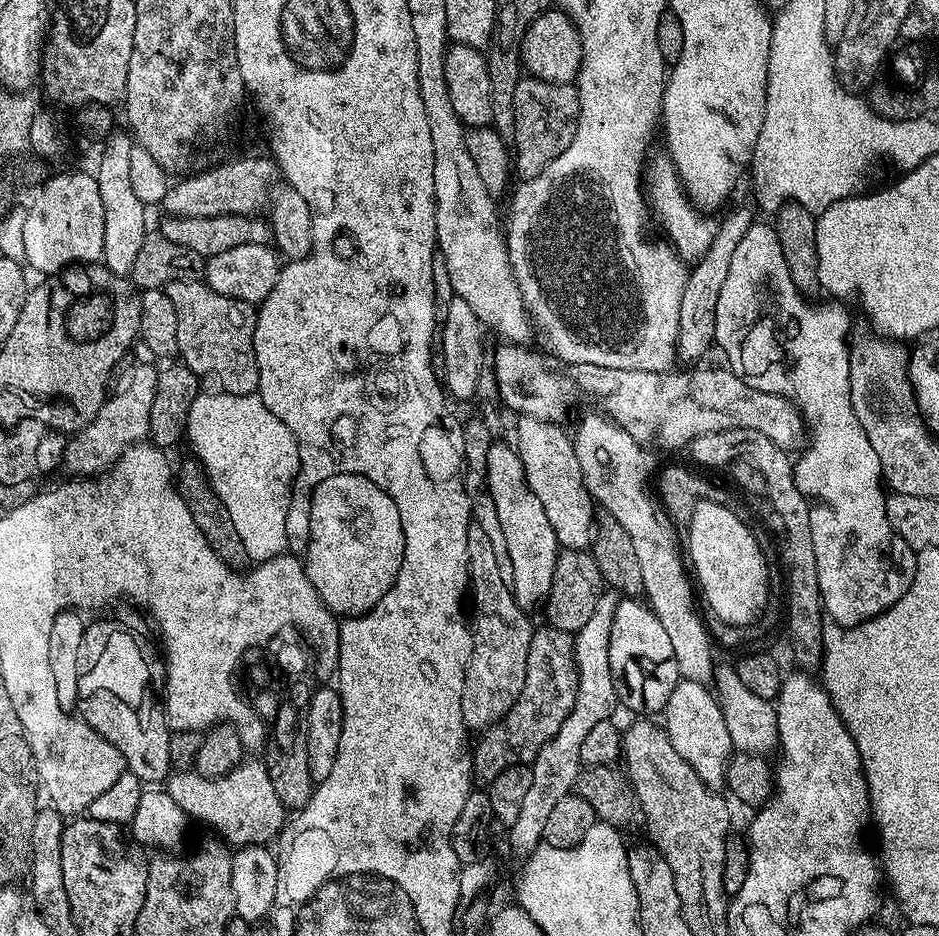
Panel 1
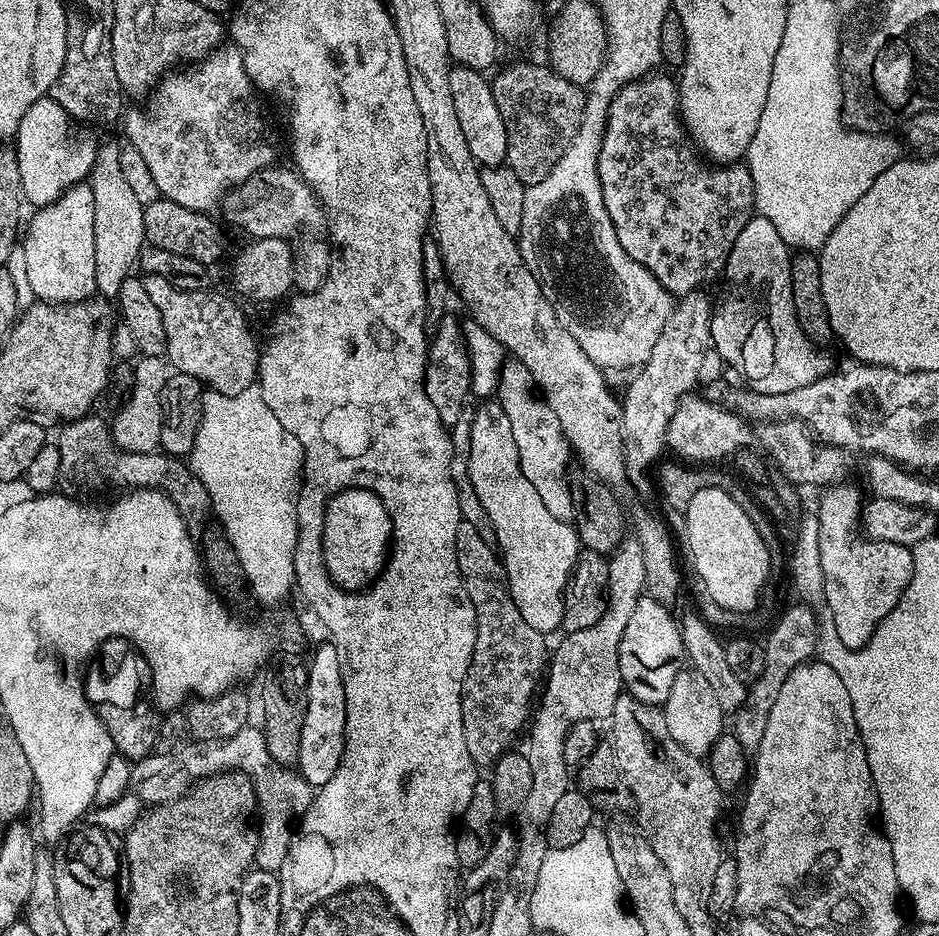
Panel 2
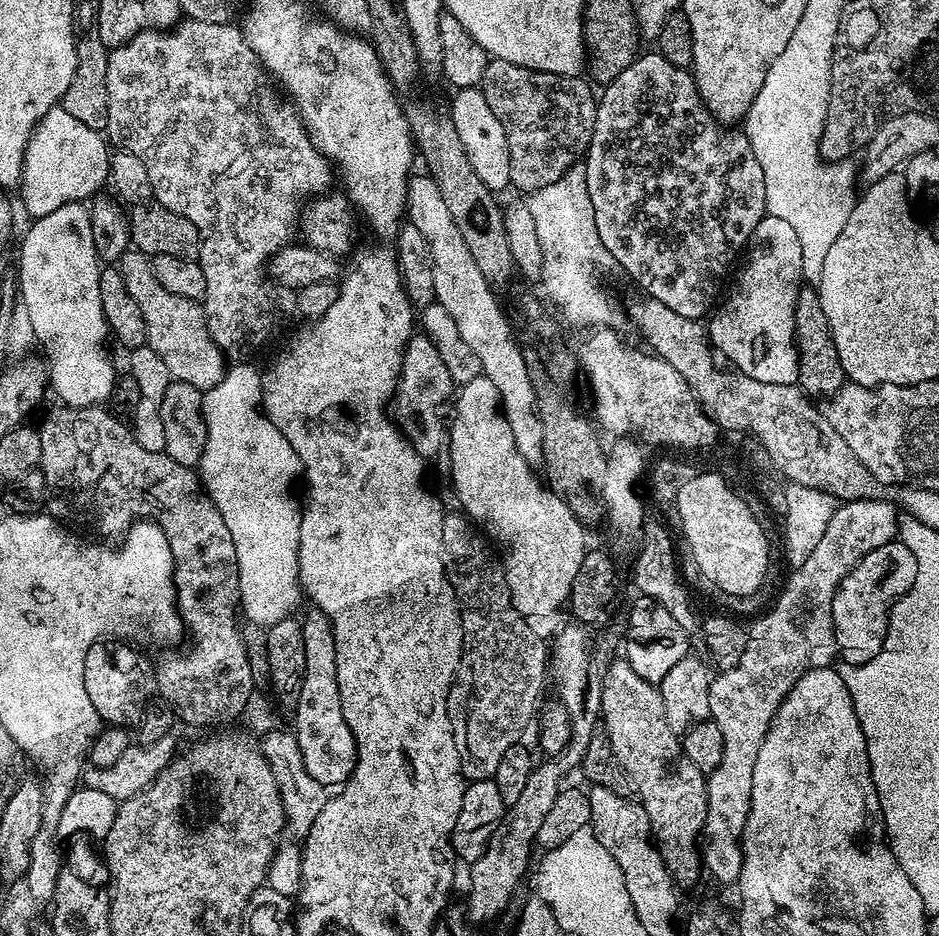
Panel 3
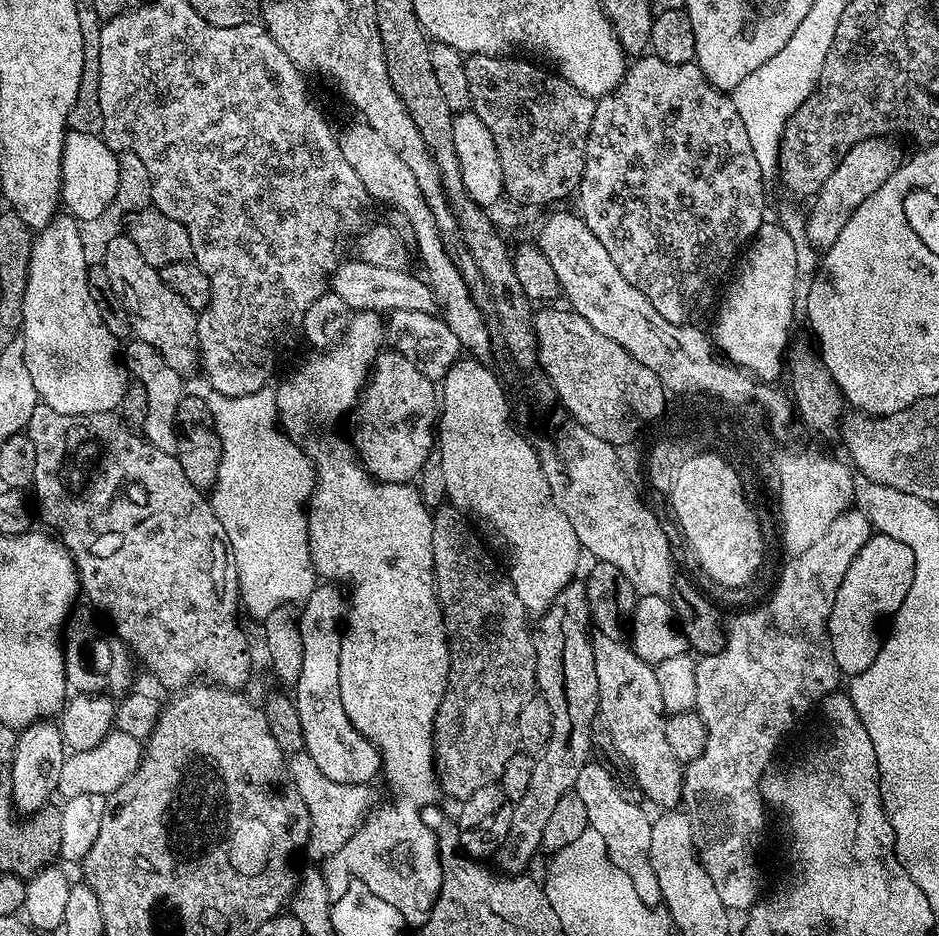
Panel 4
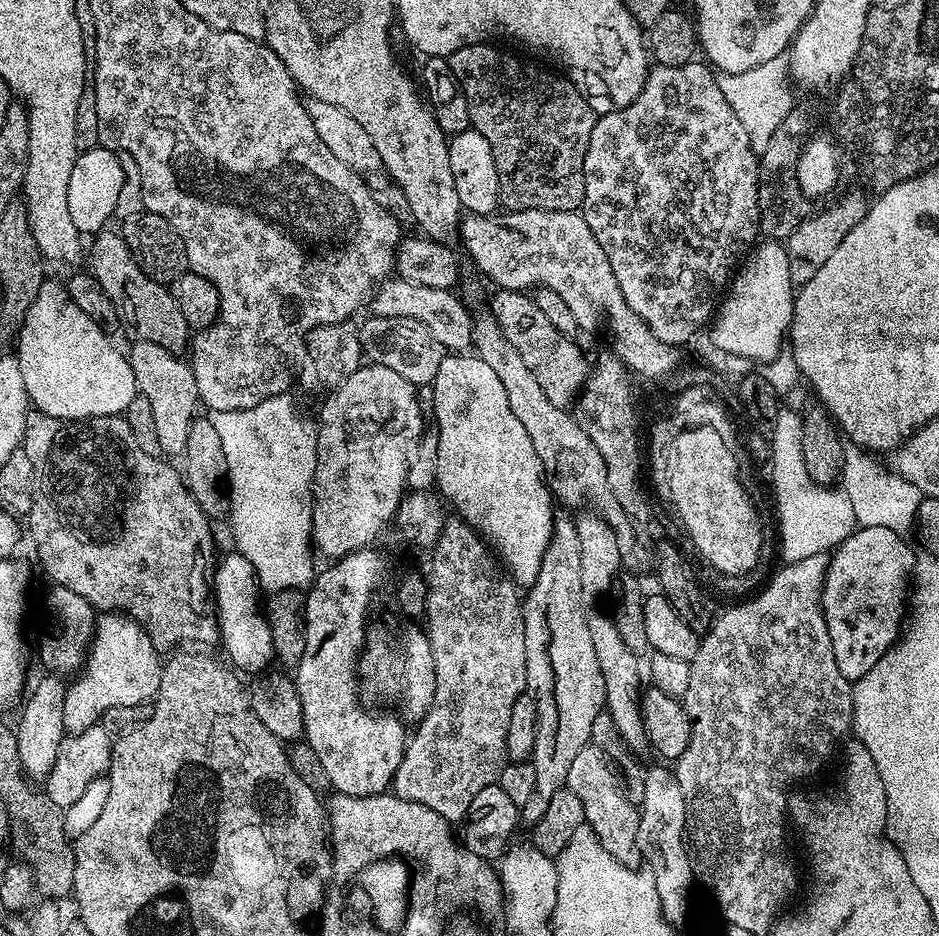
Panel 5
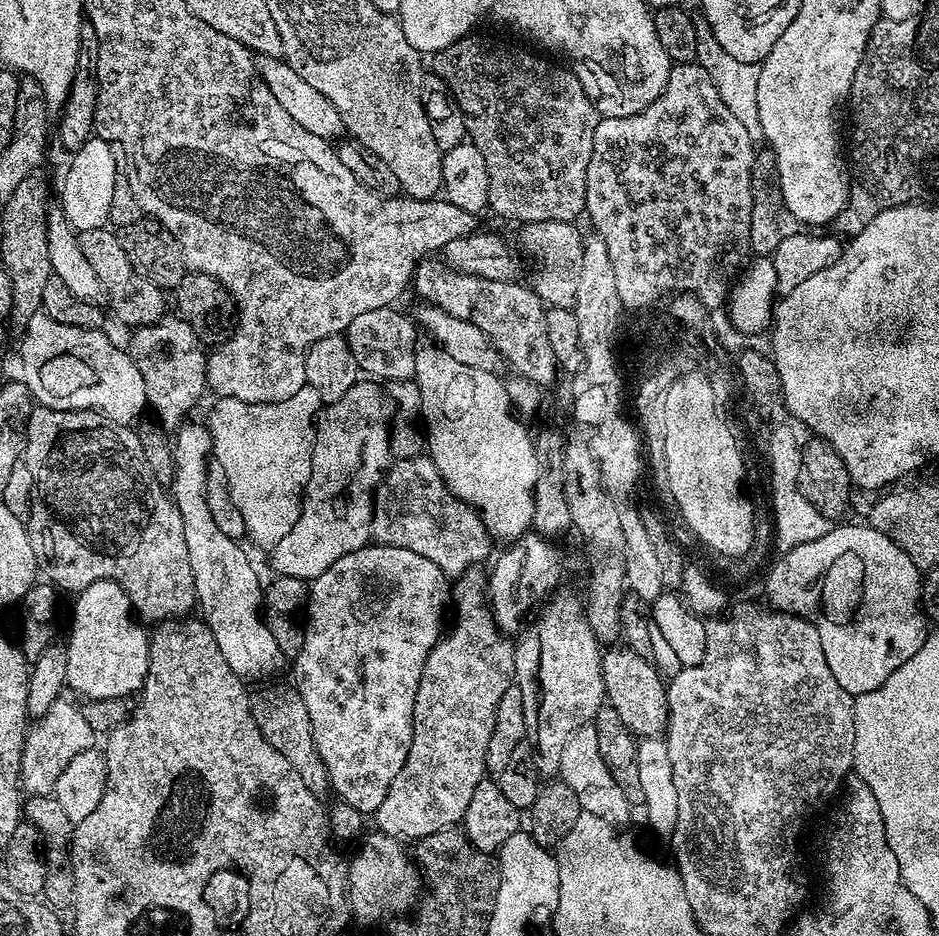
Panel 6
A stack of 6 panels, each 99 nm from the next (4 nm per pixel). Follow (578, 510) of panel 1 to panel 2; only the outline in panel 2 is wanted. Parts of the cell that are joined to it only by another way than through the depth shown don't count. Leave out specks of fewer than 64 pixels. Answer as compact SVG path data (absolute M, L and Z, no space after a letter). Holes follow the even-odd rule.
M505 359L494 396L510 422L514 442L518 445L518 462L522 466L522 474L526 474L530 486L538 490L550 514L559 520L571 521L574 516L574 492L572 496L564 479L568 476L568 459L571 461L574 453L568 447L568 439L566 434L562 434L562 425L558 423L554 410L550 410L544 397L538 394L530 370L526 370L522 362Z

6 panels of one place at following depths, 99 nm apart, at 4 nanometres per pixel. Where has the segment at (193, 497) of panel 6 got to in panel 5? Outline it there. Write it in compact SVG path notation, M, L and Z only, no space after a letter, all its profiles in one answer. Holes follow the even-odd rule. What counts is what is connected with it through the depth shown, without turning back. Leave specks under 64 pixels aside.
M235 550L229 552L229 556L224 556L221 560L219 557L210 576L216 625L220 628L219 643L224 644L224 652L229 656L227 659L233 669L241 673L260 674L269 667L267 664L273 663L274 660L274 642L270 638L270 626L261 613L260 616L256 613L256 603L260 600L262 589L254 566L246 562L242 553Z

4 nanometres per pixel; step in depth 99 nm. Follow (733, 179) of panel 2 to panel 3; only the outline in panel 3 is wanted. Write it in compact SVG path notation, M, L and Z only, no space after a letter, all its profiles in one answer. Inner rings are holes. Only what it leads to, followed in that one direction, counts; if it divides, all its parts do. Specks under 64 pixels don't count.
M651 51L637 55L636 61L626 66L626 70L618 74L618 78L603 85L599 93L594 134L582 160L586 174L586 190L590 190L590 202L594 206L594 226L598 226L598 238L602 238L602 246L606 246L613 261L617 265L620 263L621 270L644 291L645 297L662 302L662 306L670 306L670 310L674 310L674 314L682 314L682 318L700 320L709 315L713 307L712 299L716 295L717 297L721 295L720 279L727 274L732 259L736 255L737 257L741 255L742 249L752 236L754 226L758 226L760 219L767 213L766 178L762 178L762 166L758 166L758 158L754 158L754 150L743 131L732 126L722 126L720 121L713 118L708 108L704 107L691 71L666 62L666 58L662 58L659 51Z

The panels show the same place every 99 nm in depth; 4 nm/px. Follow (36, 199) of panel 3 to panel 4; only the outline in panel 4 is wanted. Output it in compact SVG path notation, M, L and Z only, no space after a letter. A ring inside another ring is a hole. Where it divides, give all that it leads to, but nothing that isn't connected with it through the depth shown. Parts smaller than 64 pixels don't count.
M69 131L64 137L61 201L67 213L86 224L98 219L116 199L118 186L118 154L106 146L103 137Z

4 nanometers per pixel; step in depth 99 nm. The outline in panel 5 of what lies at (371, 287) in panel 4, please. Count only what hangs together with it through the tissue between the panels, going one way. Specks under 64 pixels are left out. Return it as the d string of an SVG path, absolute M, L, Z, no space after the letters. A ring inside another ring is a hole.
M389 278L377 287L371 297L370 312L373 316L417 319L430 330L445 350L453 353L460 354L472 348L473 313L455 291L434 290L434 286L418 286L409 280Z

